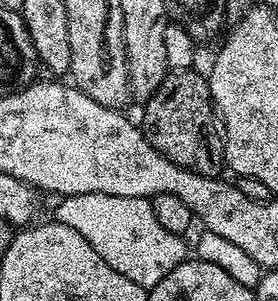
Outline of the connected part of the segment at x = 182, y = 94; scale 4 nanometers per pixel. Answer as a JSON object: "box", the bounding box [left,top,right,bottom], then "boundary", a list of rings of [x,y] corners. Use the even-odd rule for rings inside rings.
{"box":[143,68,226,177],"boundary":[[[195,68],[169,71],[158,91],[143,106],[144,137],[170,163],[198,175],[220,177],[226,169],[224,138],[218,128],[218,114],[212,103],[212,92],[207,76],[195,73]]]}

